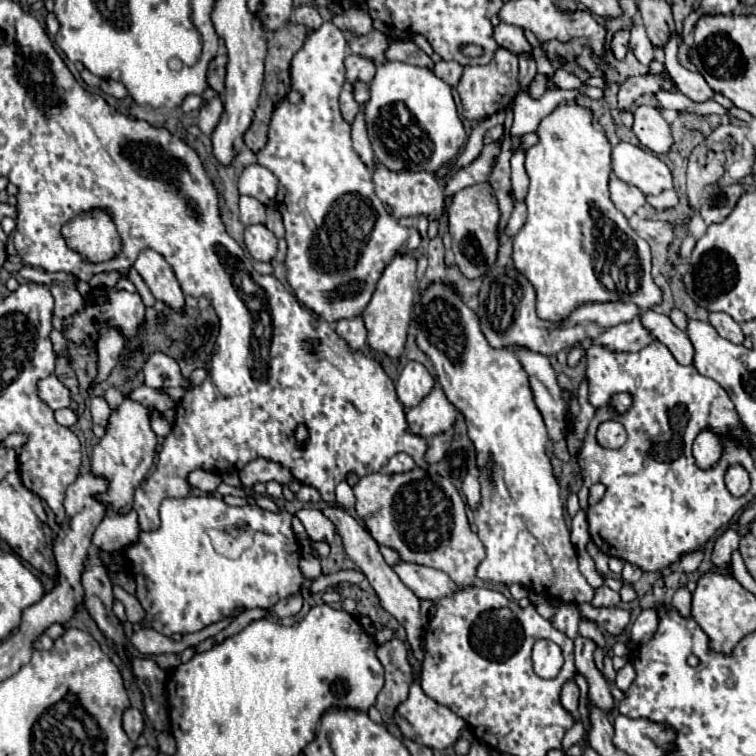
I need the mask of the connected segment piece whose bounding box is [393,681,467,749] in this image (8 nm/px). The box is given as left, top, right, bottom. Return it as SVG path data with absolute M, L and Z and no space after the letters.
M415 681L411 685L409 697L397 707L397 711L393 715L393 721L395 721L401 735L403 735L403 719L409 723L409 733L405 733L405 735L409 739L413 739L415 743L421 743L431 749L445 749L445 747L453 745L459 739L461 729L467 725L461 717L455 717L455 713L451 713L451 709L439 705L437 701L431 701L431 697L427 697L423 693L423 689L419 689L419 681Z

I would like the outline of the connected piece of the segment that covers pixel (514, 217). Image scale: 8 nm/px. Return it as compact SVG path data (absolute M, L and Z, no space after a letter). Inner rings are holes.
M515 201L515 209L507 221L507 235L515 237L519 233L519 229L525 225L525 221L527 221L527 207L525 207L525 203Z

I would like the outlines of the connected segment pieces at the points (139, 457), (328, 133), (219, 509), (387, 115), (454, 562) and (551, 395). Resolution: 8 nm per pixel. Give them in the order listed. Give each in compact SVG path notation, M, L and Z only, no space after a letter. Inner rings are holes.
M125 397L123 405L111 413L107 433L105 437L95 445L93 455L91 455L91 473L95 477L103 477L107 481L107 491L95 495L99 503L109 507L107 511L113 515L125 515L133 507L133 491L135 487L145 479L147 471L153 465L155 457L155 447L157 447L157 437L151 431L151 421L149 421L149 409L129 401Z
M283 99L271 117L269 141L263 151L257 153L259 165L267 167L279 181L277 189L277 207L285 223L287 239L287 281L307 309L317 313L327 323L337 323L339 319L353 319L363 313L375 283L379 281L385 267L395 255L412 254L421 243L421 235L416 228L407 229L393 219L379 197L373 191L371 171L359 161L351 145L351 127L339 121L303 121L301 107L291 105Z
M191 495L191 497L185 497L185 499L171 499L171 497L165 499L165 501L161 503L161 525L159 525L159 529L157 529L157 531L151 531L151 533L139 533L137 543L133 543L133 545L127 549L127 557L133 561L133 569L131 569L131 571L133 571L133 577L135 577L135 583L137 583L137 593L135 593L135 595L137 595L139 603L141 603L143 609L145 609L145 621L147 621L155 631L159 631L161 635L167 635L167 637L171 637L171 635L175 635L175 633L187 635L187 633L201 631L203 627L207 627L207 625L211 625L211 623L217 623L217 621L221 621L221 619L231 617L237 607L243 607L243 609L255 609L255 607L269 609L271 605L275 605L275 603L281 601L281 599L287 599L287 597L291 597L291 595L297 595L297 593L307 591L307 589L311 587L311 583L313 583L313 579L305 577L305 575L301 573L301 569L299 569L301 549L299 549L299 541L297 541L297 537L295 537L295 533L293 533L293 529L291 529L291 515L289 515L287 511L269 513L269 511L263 511L263 509L251 507L251 505L245 505L245 507L229 507L221 497L217 498L215 495L203 495L203 497L193 497L193 495ZM239 521L259 521L261 527L259 527L259 531L255 531L255 527L251 529L247 523L239 523ZM211 525L215 525L215 529L219 529L219 531L231 533L231 537L239 537L239 529L241 529L241 531L255 531L255 533L253 533L253 545L243 551L241 557L237 559L217 555L217 553L213 551L213 547L211 547L211 541L209 541L207 533L205 533L205 529L209 529Z
M385 61L377 67L375 79L369 85L369 101L365 103L365 123L375 159L389 171L435 173L459 155L467 139L451 87L431 69L399 61ZM411 119L421 133L411 133Z
M415 467L415 469L411 469L407 473L399 473L399 475L391 475L391 473L365 475L359 479L359 483L353 487L353 491L355 491L355 499L357 499L357 503L355 503L357 517L363 519L371 537L381 545L395 549L399 553L401 561L439 569L439 571L447 573L458 588L469 587L477 579L475 573L477 573L479 563L485 557L485 549L483 549L483 543L479 541L479 537L471 531L467 515L465 515L463 499L449 479L441 477L433 469Z
M517 349L515 355L519 357L523 369L529 375L531 391L535 395L535 403L545 419L549 439L559 441L565 437L567 431L567 403L561 397L561 387L555 379L555 371L547 357L539 357L539 353L527 353L527 349Z

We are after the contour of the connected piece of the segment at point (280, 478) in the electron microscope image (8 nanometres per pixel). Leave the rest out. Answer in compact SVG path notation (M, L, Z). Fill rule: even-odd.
M255 459L243 467L243 471L239 473L239 479L243 487L251 489L255 483L269 483L269 481L287 485L293 481L293 473L279 463L273 463L267 459Z

